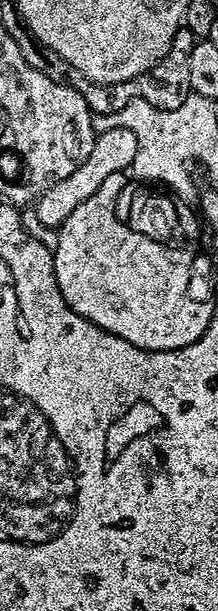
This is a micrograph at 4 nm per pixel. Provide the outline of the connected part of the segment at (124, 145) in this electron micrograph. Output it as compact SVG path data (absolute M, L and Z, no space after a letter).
M127 127L109 128L108 131L99 133L95 137L92 153L81 163L81 166L68 177L55 180L35 201L34 210L37 220L51 230L61 227L72 211L100 188L100 183L104 182L108 175L127 171L133 165L138 146L136 134Z

